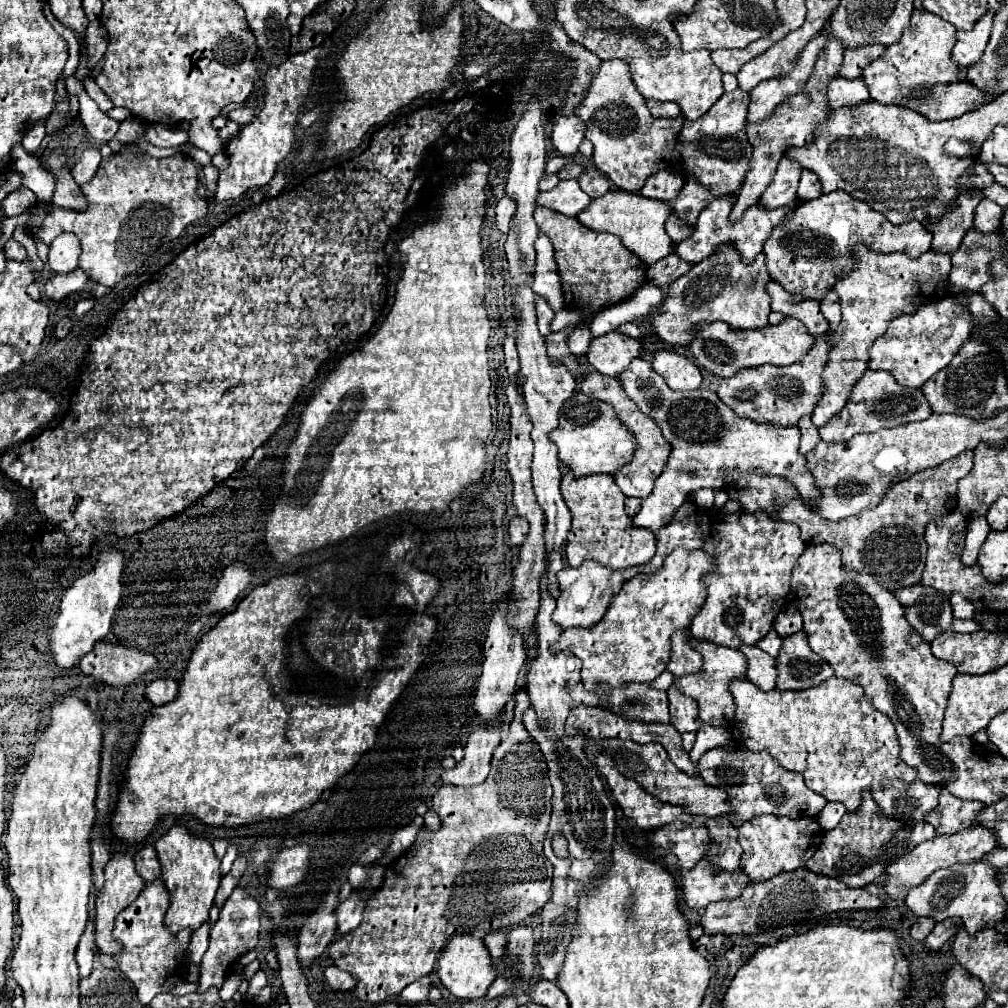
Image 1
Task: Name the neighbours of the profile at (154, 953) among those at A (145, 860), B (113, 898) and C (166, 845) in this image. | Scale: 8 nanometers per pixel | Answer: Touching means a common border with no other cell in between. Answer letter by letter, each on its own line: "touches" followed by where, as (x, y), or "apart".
A: touches (152, 879)
B: touches (118, 915)
C: touches (167, 910)

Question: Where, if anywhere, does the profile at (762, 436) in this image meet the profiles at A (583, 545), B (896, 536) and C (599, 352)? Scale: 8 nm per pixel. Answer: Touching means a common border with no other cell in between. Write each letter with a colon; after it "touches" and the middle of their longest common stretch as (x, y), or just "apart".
A: touches (639, 526)
B: touches (806, 505)
C: touches (629, 364)

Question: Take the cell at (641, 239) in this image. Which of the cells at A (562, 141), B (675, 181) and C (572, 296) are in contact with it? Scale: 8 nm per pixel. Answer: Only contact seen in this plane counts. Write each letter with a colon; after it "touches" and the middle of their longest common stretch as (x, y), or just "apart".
A: apart
B: touches (653, 198)
C: touches (617, 237)

